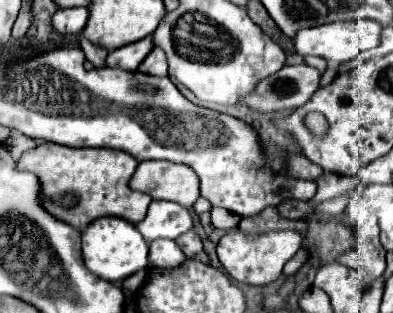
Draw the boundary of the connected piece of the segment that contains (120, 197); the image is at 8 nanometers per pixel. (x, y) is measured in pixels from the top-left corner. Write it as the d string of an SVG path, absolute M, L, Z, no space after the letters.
M42 143L24 151L16 163L18 171L32 171L40 181L40 205L56 219L84 231L94 219L114 215L130 223L144 219L150 195L132 191L128 181L138 167L138 161L116 149L70 149L56 143Z

